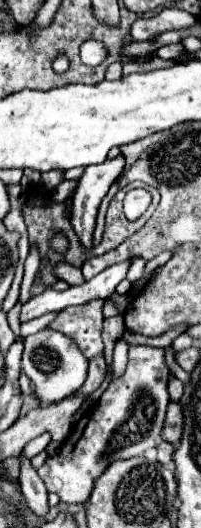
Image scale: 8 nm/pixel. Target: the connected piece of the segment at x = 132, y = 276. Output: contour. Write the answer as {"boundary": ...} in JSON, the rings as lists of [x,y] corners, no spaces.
{"boundary":[[[134,259],[134,263],[132,263],[132,267],[128,269],[128,277],[126,277],[126,279],[128,279],[130,283],[134,283],[136,279],[140,279],[140,277],[144,275],[144,267],[146,267],[144,263],[146,263],[144,259]]]}

